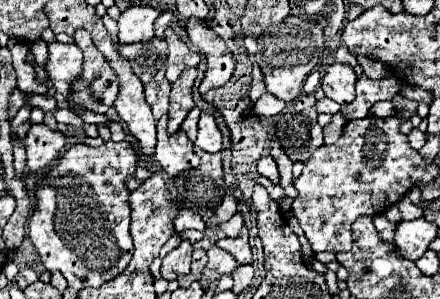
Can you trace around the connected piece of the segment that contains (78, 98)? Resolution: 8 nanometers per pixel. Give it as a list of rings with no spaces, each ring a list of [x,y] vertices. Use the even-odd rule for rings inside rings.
[[[76,30],[74,40],[84,52],[84,70],[78,82],[72,86],[68,102],[76,108],[106,114],[118,96],[118,78],[86,30]]]

